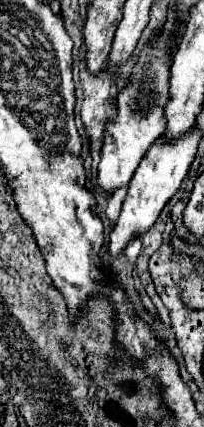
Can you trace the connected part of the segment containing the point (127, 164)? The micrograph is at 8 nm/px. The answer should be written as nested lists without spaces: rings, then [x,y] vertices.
[[[157,35],[145,51],[139,55],[139,63],[135,65],[131,83],[123,93],[119,93],[117,107],[119,115],[115,123],[107,125],[105,141],[101,149],[101,163],[97,181],[103,191],[113,193],[119,187],[127,185],[131,181],[131,175],[139,167],[141,159],[145,157],[151,143],[159,139],[163,133],[163,103],[167,103],[167,75],[169,75],[169,63],[171,63],[171,43],[173,39],[167,37],[161,41],[163,35]]]

